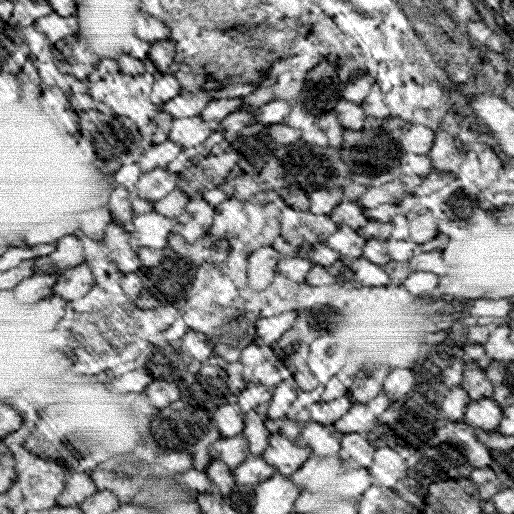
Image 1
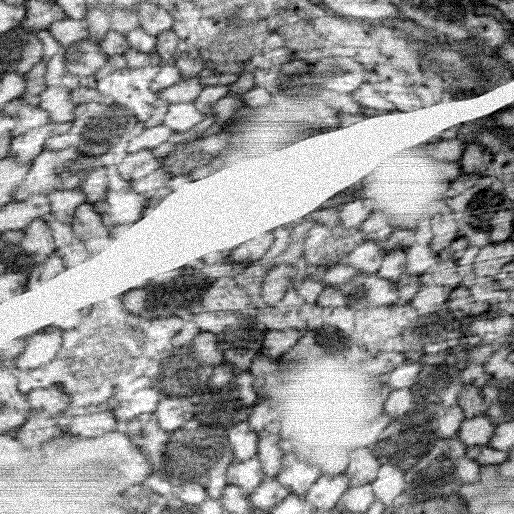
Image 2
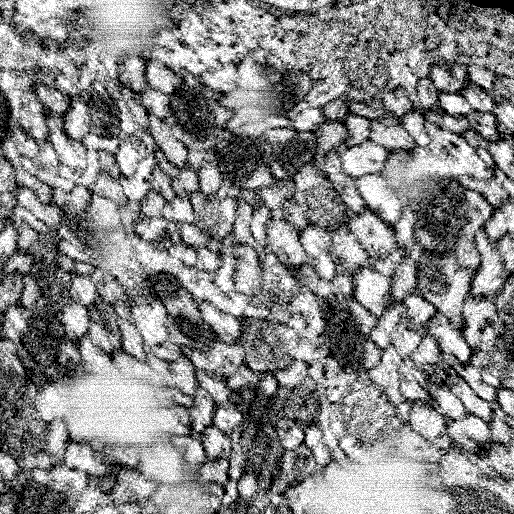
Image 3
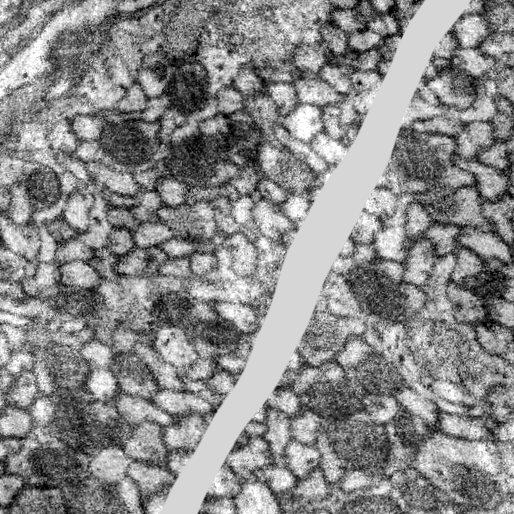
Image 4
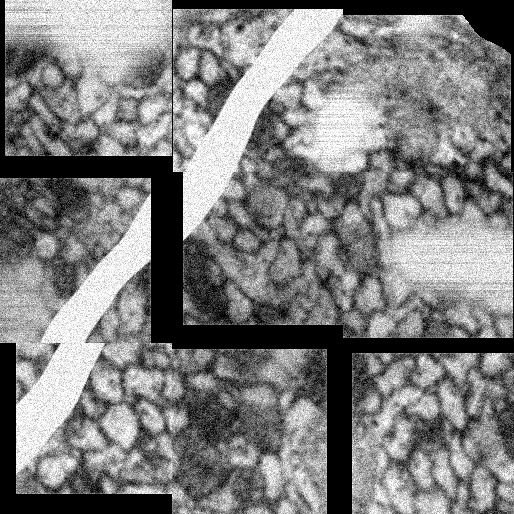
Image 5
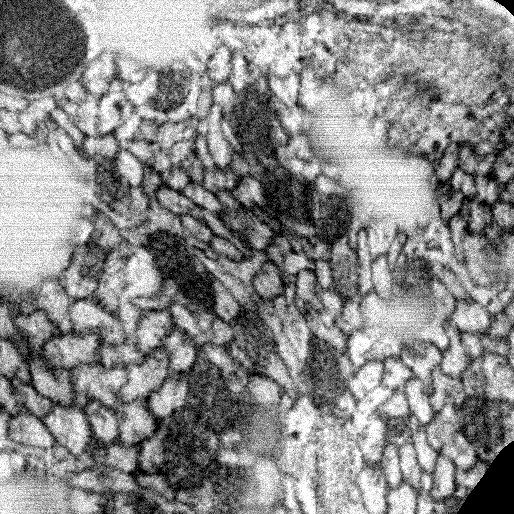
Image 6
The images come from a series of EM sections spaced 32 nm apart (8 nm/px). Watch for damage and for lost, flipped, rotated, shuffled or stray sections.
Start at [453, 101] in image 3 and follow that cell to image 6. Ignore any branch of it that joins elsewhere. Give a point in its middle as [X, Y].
[463, 183]

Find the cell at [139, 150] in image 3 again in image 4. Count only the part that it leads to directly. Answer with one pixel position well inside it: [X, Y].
[75, 214]

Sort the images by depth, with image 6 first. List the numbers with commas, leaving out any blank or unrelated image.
6, 5, 4, 3, 2, 1

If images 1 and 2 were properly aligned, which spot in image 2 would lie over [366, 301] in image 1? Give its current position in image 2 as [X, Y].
[373, 323]

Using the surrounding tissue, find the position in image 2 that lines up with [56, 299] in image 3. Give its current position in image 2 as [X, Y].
[421, 394]

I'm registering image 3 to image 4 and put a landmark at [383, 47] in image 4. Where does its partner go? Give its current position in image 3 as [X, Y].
[476, 121]

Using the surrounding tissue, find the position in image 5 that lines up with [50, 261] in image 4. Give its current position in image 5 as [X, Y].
[98, 122]

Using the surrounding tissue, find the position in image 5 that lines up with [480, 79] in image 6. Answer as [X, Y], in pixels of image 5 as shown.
[476, 96]

